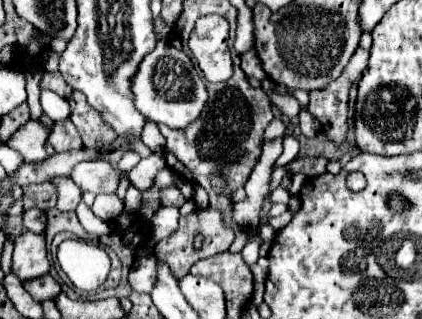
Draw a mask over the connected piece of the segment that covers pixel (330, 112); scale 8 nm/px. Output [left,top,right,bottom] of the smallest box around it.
[310,47,368,141]

